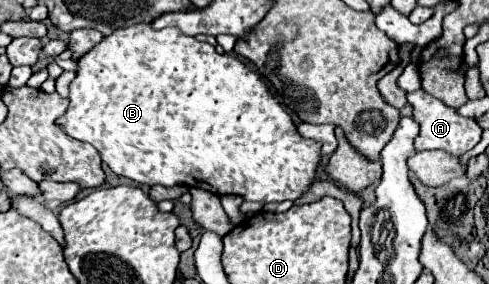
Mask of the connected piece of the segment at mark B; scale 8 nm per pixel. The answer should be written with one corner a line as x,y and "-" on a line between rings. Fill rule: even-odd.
132,25
128,29
118,29
116,33
104,37
98,45
94,45
86,55
78,59
78,71
76,79
70,83
70,105
68,111
60,117
60,125
64,131
84,143
94,145
102,161
122,177
128,177
140,185
188,185
188,187
200,187
204,191
216,193
216,195
240,195
246,201
260,201
260,203
270,203
270,201
294,201
298,199
308,185
314,179
314,171
320,161
320,143
312,139
304,139
296,133
296,125
292,123
292,117
278,105
278,101
270,95
266,83
260,79
258,73
250,71
244,61
238,57
232,57
228,53
216,53
212,45
200,43
194,37
182,35
176,27
164,27
160,31
154,31
150,25

